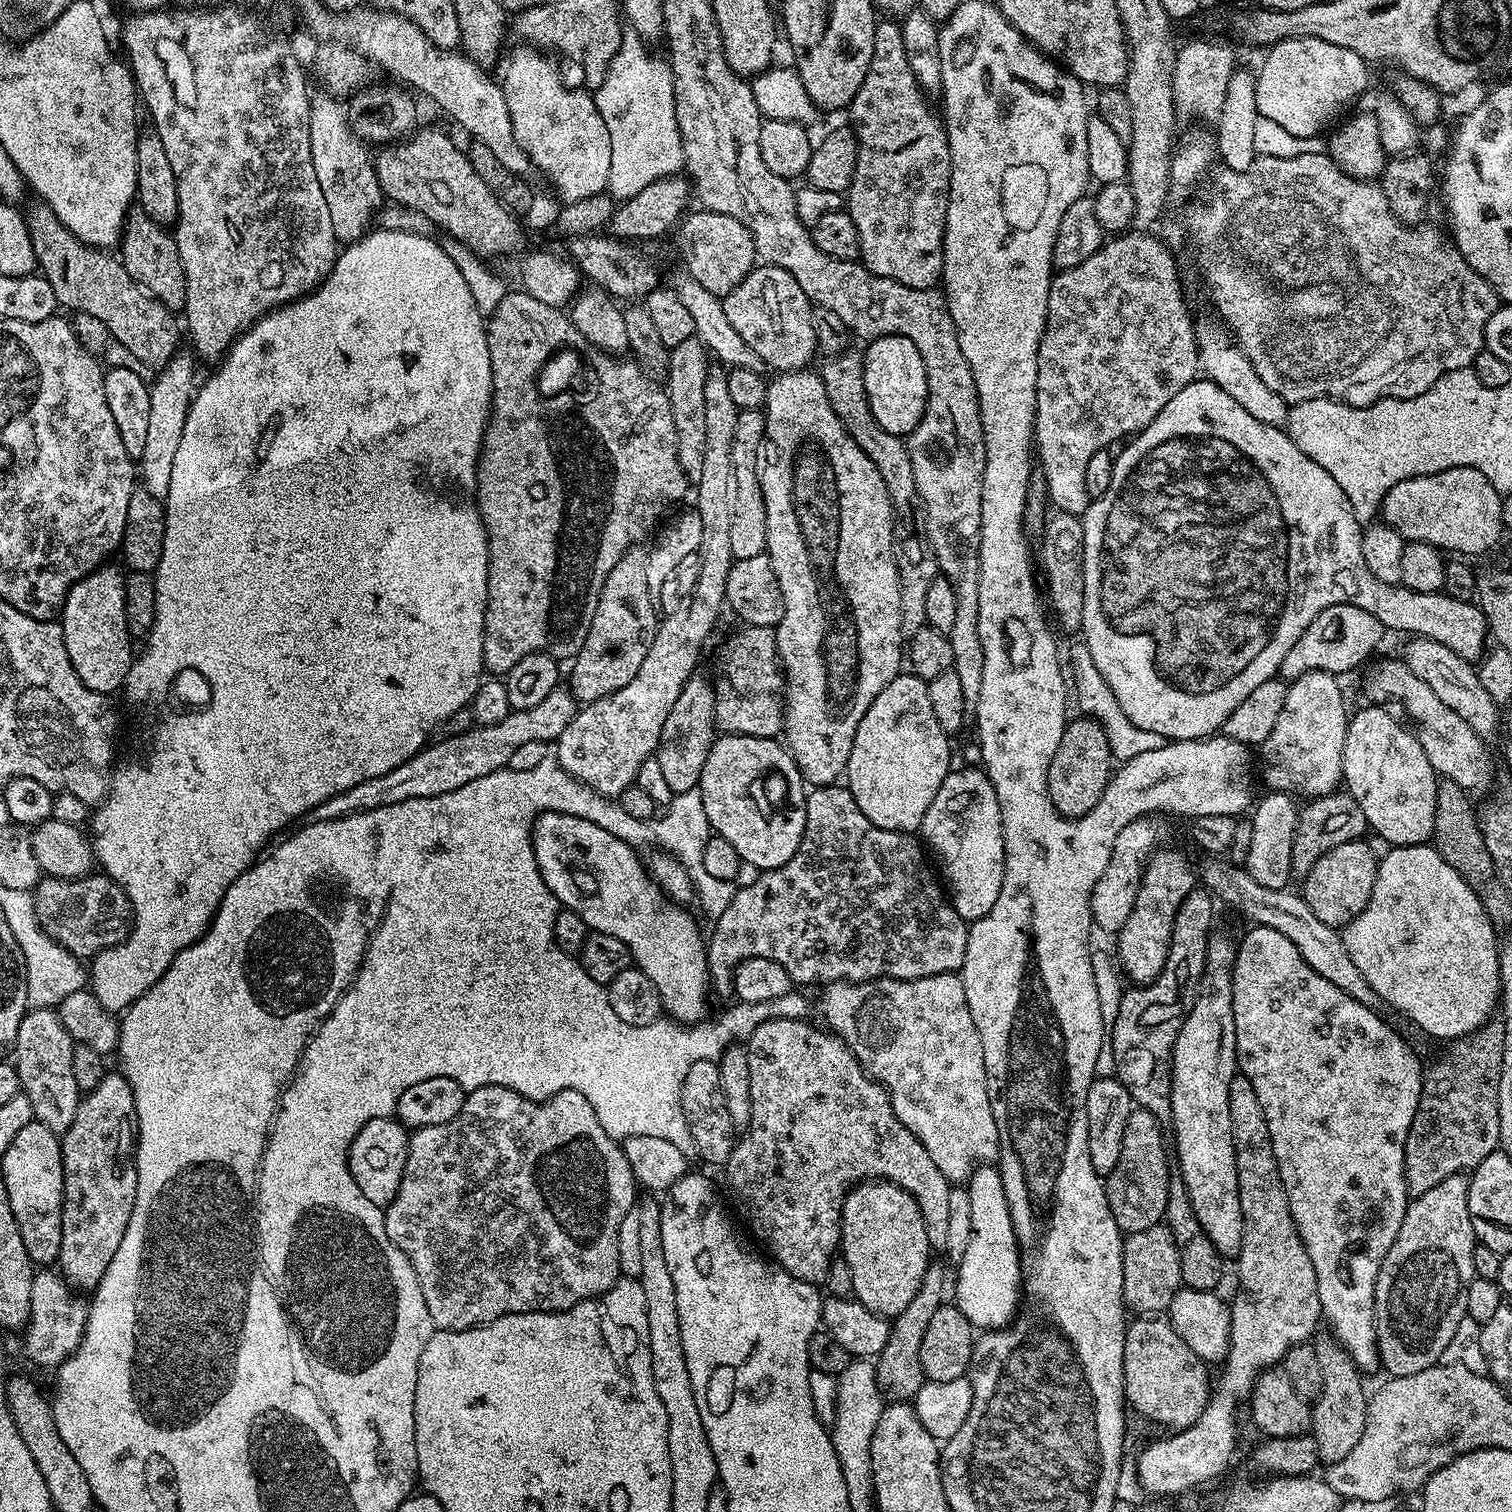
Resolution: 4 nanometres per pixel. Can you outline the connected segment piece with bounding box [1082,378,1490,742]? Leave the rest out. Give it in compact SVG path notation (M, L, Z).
M1197 378L1186 385L1153 420L1135 433L1123 445L1120 456L1115 457L1114 474L1110 478L1110 490L1102 494L1102 498L1091 501L1083 514L1084 522L1084 626L1082 629L1083 643L1090 650L1090 658L1094 658L1094 666L1106 678L1106 686L1114 690L1114 698L1118 698L1118 706L1126 714L1134 726L1142 726L1142 730L1150 730L1164 737L1165 741L1203 740L1223 729L1226 718L1238 705L1253 692L1262 682L1273 679L1282 666L1282 658L1290 654L1290 646L1302 638L1306 626L1335 604L1353 604L1378 618L1386 630L1392 628L1396 632L1412 632L1413 637L1424 636L1428 640L1442 642L1454 654L1464 660L1476 662L1485 655L1484 639L1489 639L1488 623L1484 611L1475 603L1466 600L1455 600L1443 591L1415 592L1403 586L1384 584L1370 572L1362 552L1362 526L1354 518L1350 510L1350 502L1346 494L1342 494L1342 486L1330 478L1318 462L1306 458L1302 450L1288 435L1284 428L1275 428L1269 424L1258 422L1258 418L1246 414L1226 390L1213 384L1207 378Z

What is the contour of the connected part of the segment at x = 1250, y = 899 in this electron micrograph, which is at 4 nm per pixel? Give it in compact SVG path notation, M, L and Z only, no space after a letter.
M1208 854L1198 864L1198 880L1203 887L1212 893L1217 901L1225 900L1234 908L1238 908L1253 925L1261 928L1273 928L1278 934L1286 934L1294 946L1298 946L1298 954L1306 958L1306 962L1322 978L1334 982L1338 990L1350 994L1362 1006L1376 1008L1381 1003L1380 995L1362 978L1362 970L1354 966L1354 958L1346 951L1346 942L1337 929L1331 928L1326 922L1320 921L1314 910L1305 902L1299 891L1292 892L1288 888L1272 888L1256 880L1248 873L1247 867L1233 864L1231 860L1220 854Z

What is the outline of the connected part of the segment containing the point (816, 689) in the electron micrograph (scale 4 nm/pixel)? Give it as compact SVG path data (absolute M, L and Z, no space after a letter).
M816 370L782 372L771 377L768 397L764 403L764 438L762 463L759 465L760 485L766 506L766 555L774 566L774 574L780 583L780 597L784 603L784 613L779 624L775 625L776 654L784 674L784 726L782 729L786 747L791 752L805 781L812 786L835 784L845 775L848 759L854 746L854 734L858 734L858 722L866 718L870 702L886 690L886 686L902 672L902 633L900 630L900 583L896 569L896 550L894 547L894 513L892 499L878 474L878 466L866 458L866 450L850 438L842 426L834 406L826 398L824 379Z

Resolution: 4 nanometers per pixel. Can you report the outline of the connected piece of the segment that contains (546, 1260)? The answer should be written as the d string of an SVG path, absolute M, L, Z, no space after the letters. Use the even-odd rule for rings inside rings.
M482 1086L473 1088L464 1097L464 1105L459 1114L450 1122L439 1124L438 1126L426 1126L417 1128L408 1137L408 1157L406 1158L406 1170L402 1170L402 1186L398 1186L398 1194L394 1194L394 1202L390 1202L384 1209L384 1221L386 1222L386 1234L402 1254L414 1266L414 1274L418 1278L418 1286L422 1286L422 1298L426 1298L426 1310L430 1310L433 1329L441 1332L461 1332L467 1328L478 1328L482 1324L489 1324L499 1318L499 1316L509 1316L515 1312L565 1312L570 1310L575 1304L581 1304L584 1300L594 1300L601 1296L603 1292L608 1292L614 1287L617 1280L621 1279L620 1267L618 1266L618 1230L624 1225L624 1220L633 1211L638 1200L638 1185L634 1174L630 1170L630 1162L626 1158L623 1147L617 1141L602 1130L602 1122L598 1122L598 1114L590 1102L578 1090L562 1090L554 1094L549 1100L531 1100L525 1096L518 1095L514 1090L506 1086Z

